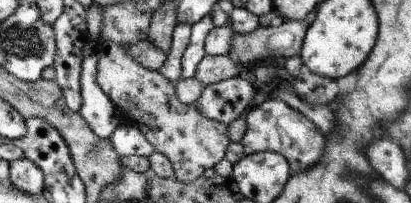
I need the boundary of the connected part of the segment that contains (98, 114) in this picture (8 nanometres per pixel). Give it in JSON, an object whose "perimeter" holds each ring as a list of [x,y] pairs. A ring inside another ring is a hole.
{"perimeter":[[[90,41],[82,46],[82,70],[80,74],[82,106],[79,112],[89,122],[98,138],[110,138],[120,125],[120,114],[110,102],[108,95],[96,82],[97,52]]]}

